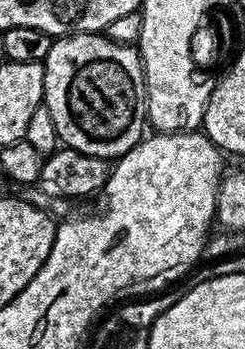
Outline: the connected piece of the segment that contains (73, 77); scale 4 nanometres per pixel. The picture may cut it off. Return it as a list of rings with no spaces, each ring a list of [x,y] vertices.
[[[106,33],[97,34],[69,34],[59,36],[52,41],[49,48],[49,56],[43,62],[43,71],[45,72],[45,88],[43,89],[43,105],[49,108],[49,112],[53,115],[53,124],[57,124],[57,136],[60,143],[68,150],[76,150],[77,152],[85,152],[85,156],[97,156],[108,160],[118,160],[122,158],[125,152],[129,152],[145,137],[143,126],[148,125],[147,120],[147,85],[145,84],[145,76],[143,75],[143,61],[139,59],[138,49],[134,45],[115,42],[107,37]]]

